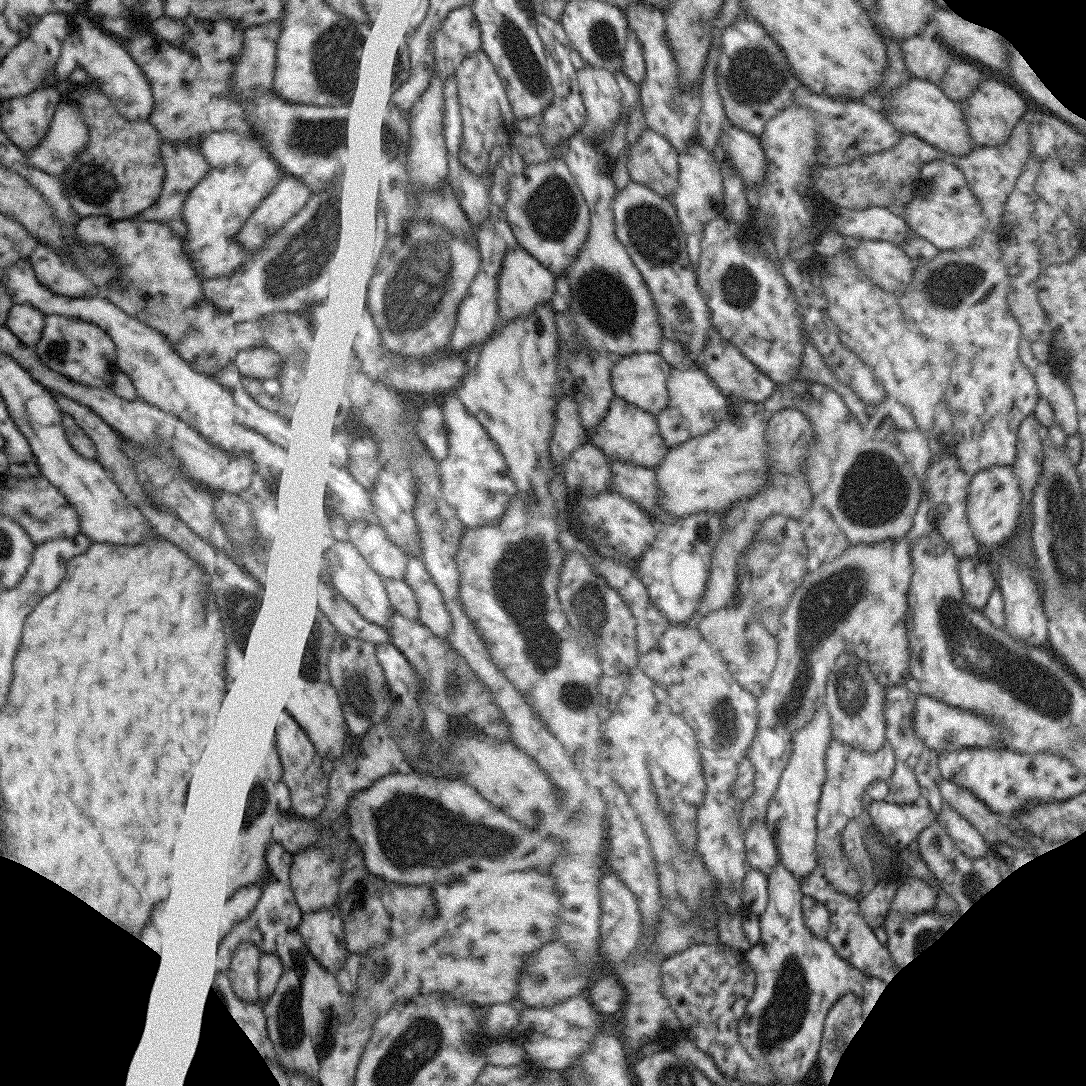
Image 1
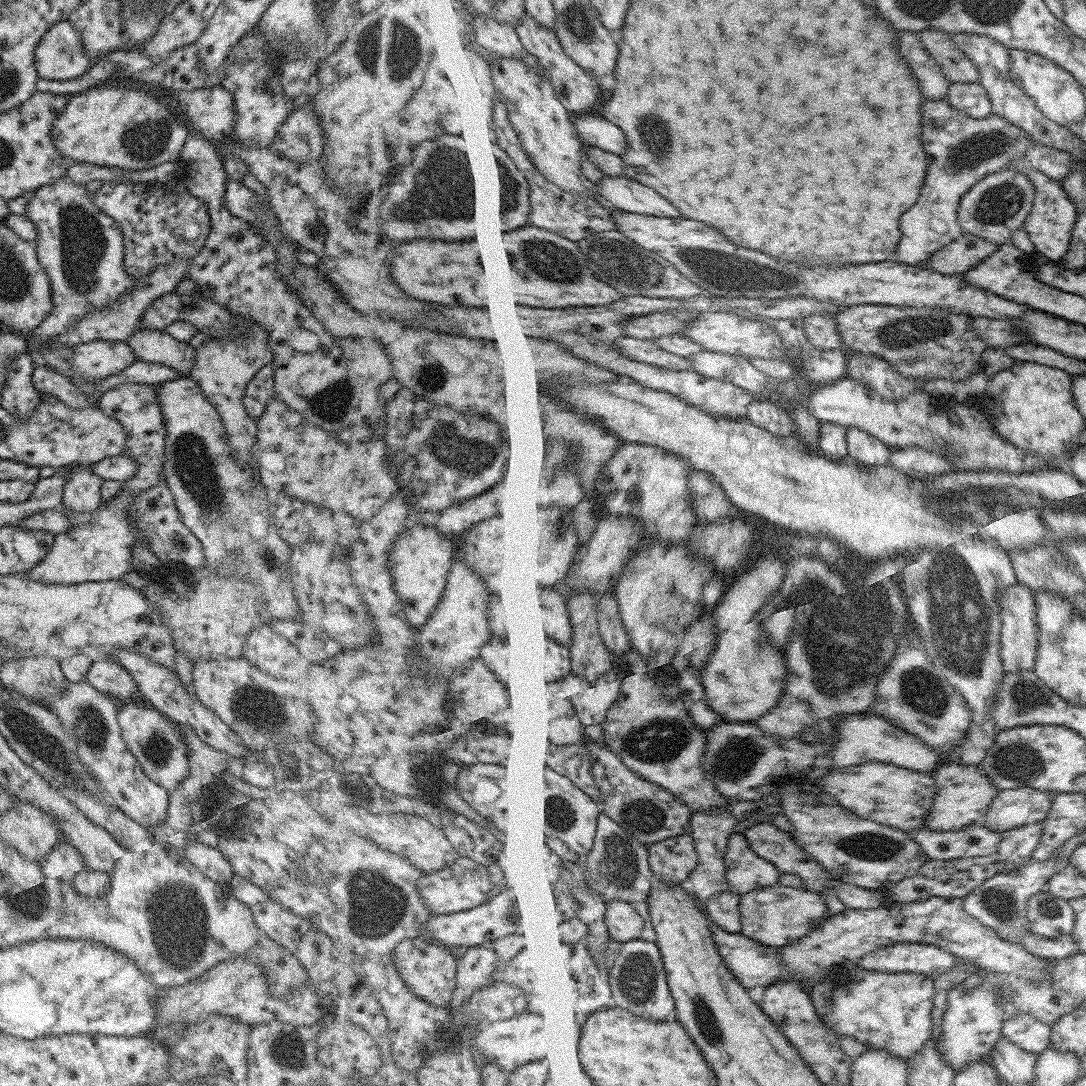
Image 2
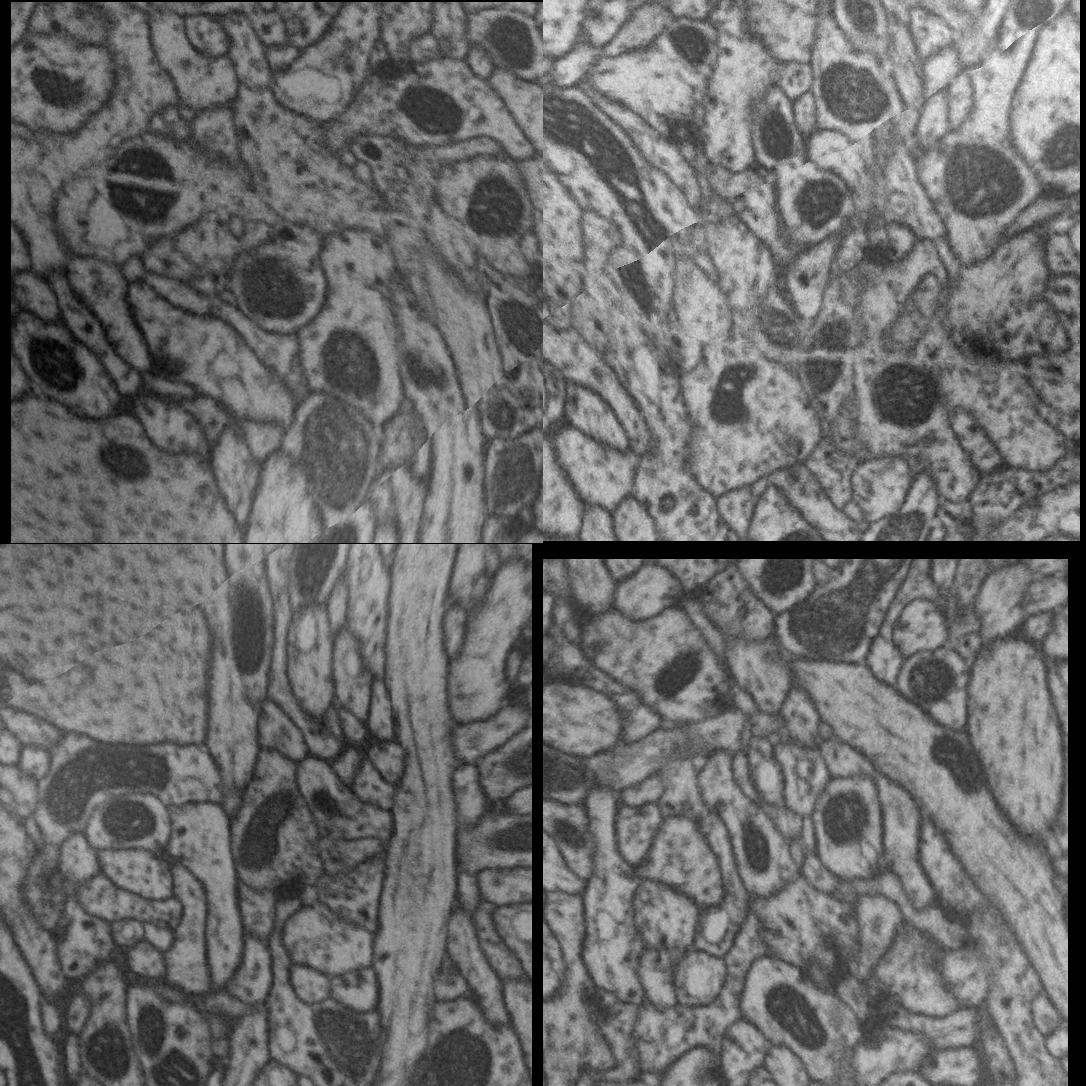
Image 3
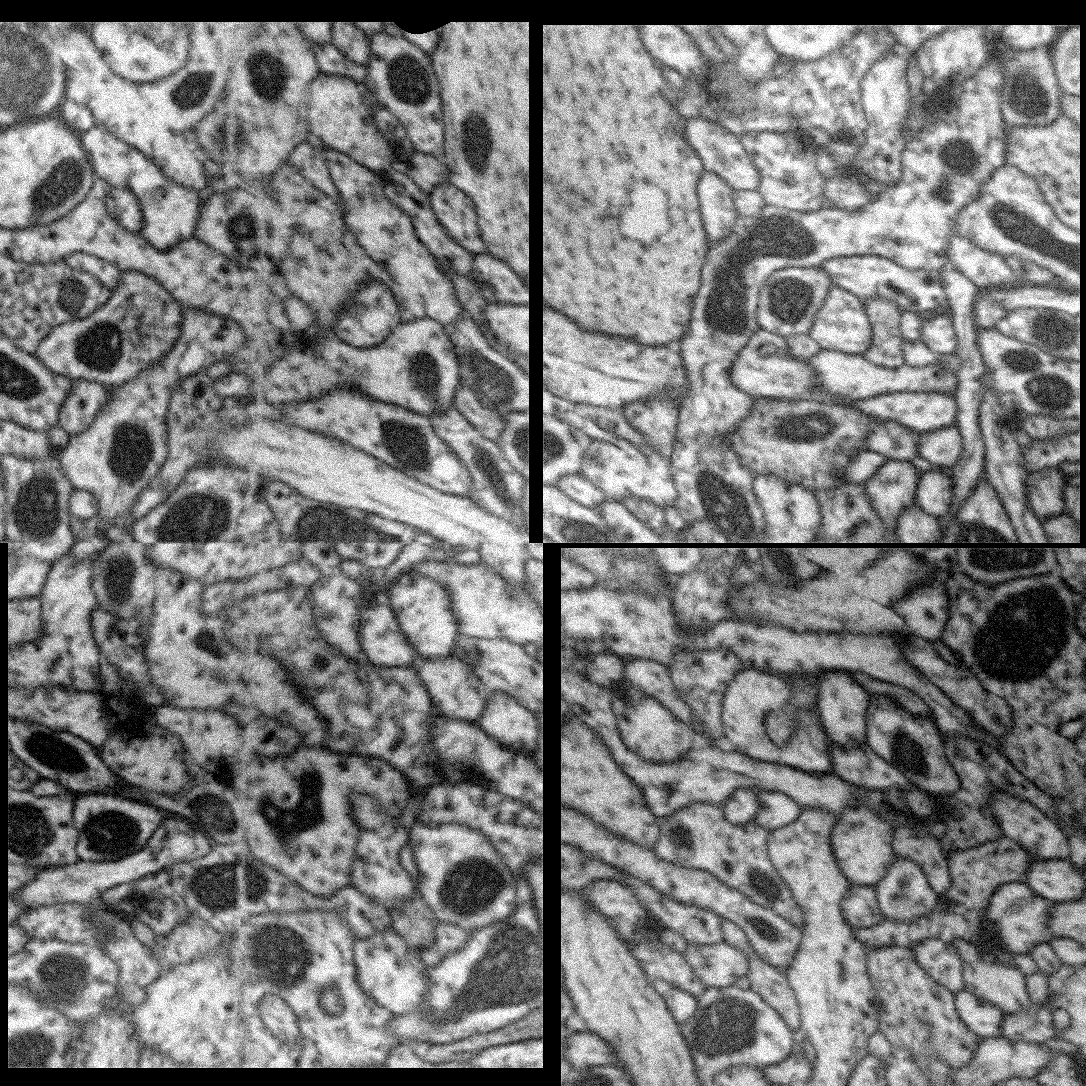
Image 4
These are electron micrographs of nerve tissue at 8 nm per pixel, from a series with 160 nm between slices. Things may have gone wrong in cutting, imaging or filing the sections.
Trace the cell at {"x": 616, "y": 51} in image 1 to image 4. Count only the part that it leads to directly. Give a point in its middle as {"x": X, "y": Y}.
{"x": 733, "y": 1027}

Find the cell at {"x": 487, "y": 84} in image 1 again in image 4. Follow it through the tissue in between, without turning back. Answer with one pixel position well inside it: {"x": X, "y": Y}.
{"x": 840, "y": 1006}

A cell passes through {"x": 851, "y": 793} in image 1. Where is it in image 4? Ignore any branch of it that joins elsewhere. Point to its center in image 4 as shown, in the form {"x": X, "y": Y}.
{"x": 36, "y": 512}

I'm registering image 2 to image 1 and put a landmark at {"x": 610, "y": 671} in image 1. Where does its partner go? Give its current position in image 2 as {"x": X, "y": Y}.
{"x": 420, "y": 424}

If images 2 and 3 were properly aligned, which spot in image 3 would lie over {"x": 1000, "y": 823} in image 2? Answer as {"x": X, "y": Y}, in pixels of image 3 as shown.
{"x": 697, "y": 950}

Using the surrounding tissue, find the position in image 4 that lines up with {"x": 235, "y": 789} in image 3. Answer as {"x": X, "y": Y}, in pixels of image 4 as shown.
{"x": 721, "y": 396}

